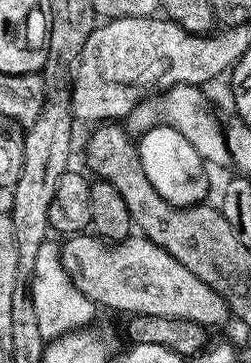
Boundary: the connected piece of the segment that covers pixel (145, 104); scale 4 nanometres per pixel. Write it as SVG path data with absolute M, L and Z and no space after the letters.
M177 85L172 89L165 90L158 99L159 103L156 102L158 101L156 99L147 99L135 107L128 118L128 125L131 125L129 128L133 132L143 133L160 122L173 125L174 129L180 131L192 143L192 147L200 154L203 161L228 165L231 160L230 152L227 149L225 130L206 105L203 93L205 92L199 86L194 85Z

